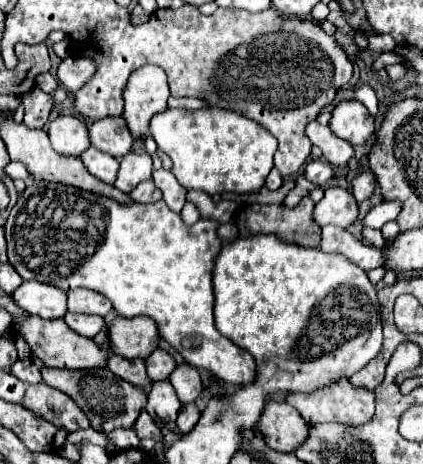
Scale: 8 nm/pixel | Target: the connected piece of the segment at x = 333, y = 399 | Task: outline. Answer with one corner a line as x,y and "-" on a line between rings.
342,380
336,386
330,386
326,390
316,390
312,394
288,394
286,402
290,406
294,406
308,424
342,422
342,424
350,424
350,426
360,426
360,424
366,424
374,416
376,398
374,398
374,392
354,390
354,386
348,380

